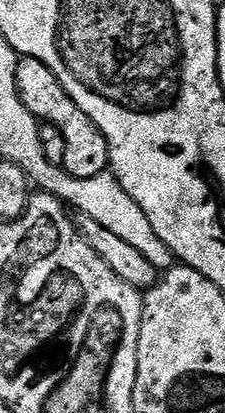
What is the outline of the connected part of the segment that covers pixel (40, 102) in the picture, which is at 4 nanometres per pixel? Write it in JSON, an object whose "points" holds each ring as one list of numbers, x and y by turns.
{"points":[[19,58,16,65,16,89,20,93,20,101,24,101,26,108,39,121,55,126,63,134,64,143,67,145,67,156,64,157,62,166,72,178,96,177,109,168,110,150,104,133,100,133,100,129,86,116,84,109,80,109,80,105,76,105,76,101,72,101,72,97,68,97,64,85,60,85,56,73,52,73,52,69,48,69,48,65,44,65,44,61]]}

